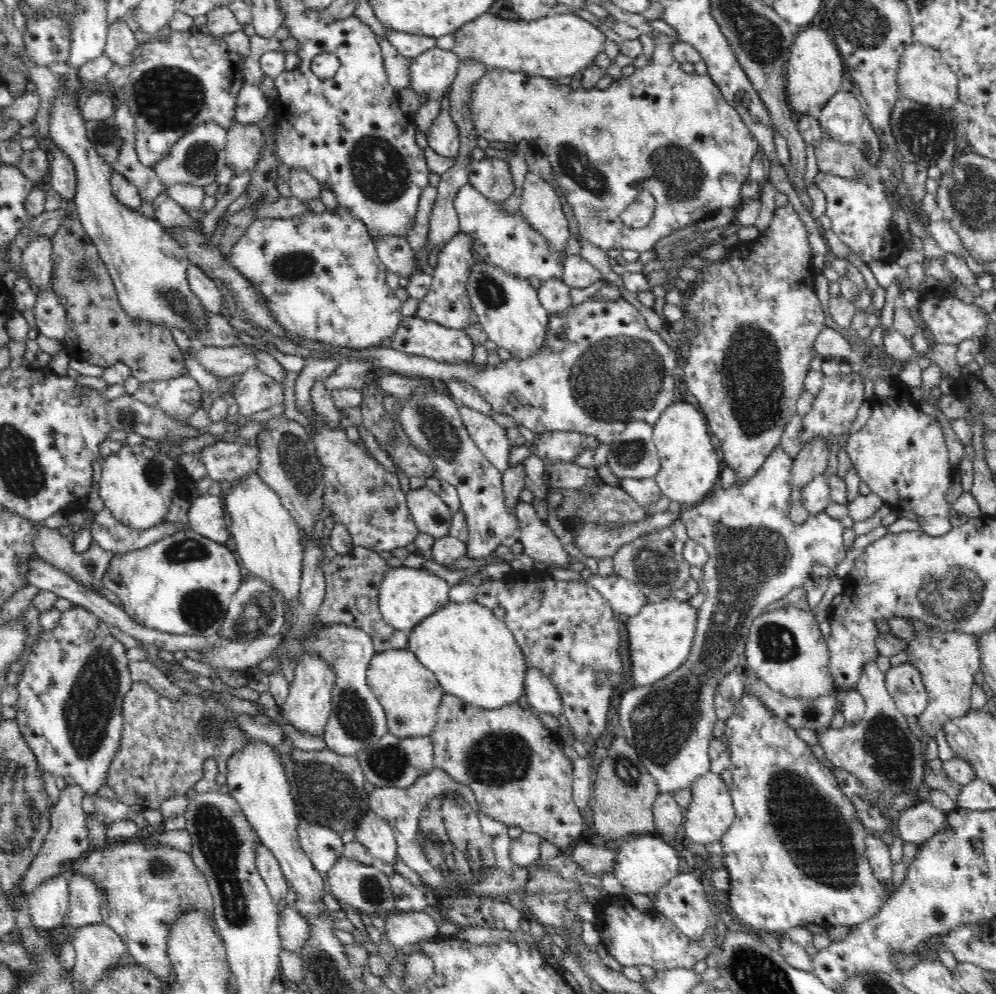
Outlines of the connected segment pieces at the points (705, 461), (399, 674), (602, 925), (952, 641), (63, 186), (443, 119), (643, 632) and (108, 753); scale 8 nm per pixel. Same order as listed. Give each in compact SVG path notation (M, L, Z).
M683 399L666 406L652 428L652 440L661 460L661 469L655 479L665 496L682 507L690 507L703 498L719 476L720 458L708 427L706 415Z
M410 648L376 653L366 670L366 684L382 703L389 734L414 738L434 731L438 706L445 692L432 670L422 665Z
M628 893L606 894L602 900L594 905L595 918L593 925L600 936L600 945L606 948L608 956L613 956L616 962L624 966L652 966L654 970L661 973L665 970L692 968L696 962L706 960L708 954L714 950L718 934L716 925L709 925L705 940L701 943L691 943L690 939L667 917L658 911L644 911L637 908L628 900Z
M936 630L932 634L918 633L911 643L908 648L910 663L920 669L929 694L928 706L919 717L920 734L923 739L934 738L936 729L961 721L971 711L974 674L980 667L977 640L964 634L942 634Z
M58 147L50 153L50 159L53 190L59 193L61 198L75 198L77 175L72 157Z
M449 98L442 102L442 112L433 122L431 129L426 133L428 145L436 153L445 157L454 157L458 153L460 140L454 121L448 114Z
M676 598L648 601L639 614L629 618L627 628L632 658L631 686L654 684L688 659L694 645L698 618L698 608L694 608L689 600L684 602Z
M73 605L70 610L66 610L58 630L54 630L53 633L42 632L35 650L30 648L31 643L28 642L23 656L27 662L23 671L19 673L17 684L19 698L14 706L14 711L16 712L15 725L18 726L26 746L35 754L35 760L43 770L48 772L48 774L52 774L55 778L62 778L68 785L74 785L74 788L78 789L82 796L92 796L96 800L103 797L101 796L101 790L109 787L109 770L114 757L117 756L118 751L121 749L121 738L124 728L123 700L133 683L130 678L130 671L128 671L129 660L125 657L126 648L116 640L109 629L110 626L106 625L100 618L97 618L96 615L80 606Z

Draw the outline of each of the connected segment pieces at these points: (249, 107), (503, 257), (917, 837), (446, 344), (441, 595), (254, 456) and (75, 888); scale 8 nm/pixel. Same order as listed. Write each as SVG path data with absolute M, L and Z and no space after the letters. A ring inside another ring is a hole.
M246 83L238 95L236 121L262 122L267 117L267 112L271 107L261 89Z
M469 183L462 187L455 198L460 234L471 241L471 253L477 262L502 270L507 277L524 281L538 278L541 283L550 279L563 280L564 260L562 251L546 239L521 208L517 212L506 212L500 203L488 198Z
M923 800L913 804L896 814L896 828L903 842L911 842L919 846L926 838L942 828L946 813Z
M418 316L403 317L401 319L395 334L392 336L391 346L400 352L425 356L447 365L468 365L472 363L472 357L476 348L474 340L468 337L464 329L447 329L435 322L428 322Z
M394 567L386 573L380 594L380 611L384 621L398 631L409 634L422 622L446 608L449 604L450 586L426 569L411 567Z
M219 442L214 445L207 445L201 451L203 461L206 463L208 481L223 481L232 483L249 477L251 474L257 472L260 466L260 451L259 446L244 443L242 446L237 443Z
M72 877L69 881L68 928L76 932L82 927L102 923L99 909L99 894L86 877Z

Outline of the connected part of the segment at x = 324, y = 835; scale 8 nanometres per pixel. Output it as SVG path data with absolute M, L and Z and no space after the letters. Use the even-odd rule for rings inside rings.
M299 819L299 839L315 870L324 878L343 854L341 833Z

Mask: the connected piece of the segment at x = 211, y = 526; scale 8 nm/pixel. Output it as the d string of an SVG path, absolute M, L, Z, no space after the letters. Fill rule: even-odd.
M202 493L189 500L186 518L189 528L214 542L226 542L230 536L224 522L224 506L220 495Z

